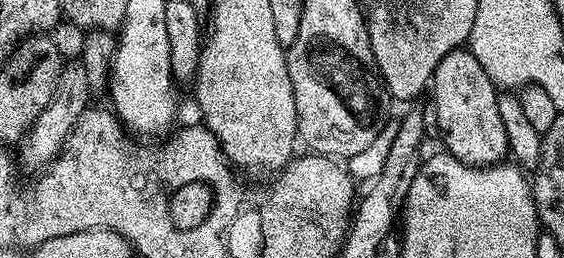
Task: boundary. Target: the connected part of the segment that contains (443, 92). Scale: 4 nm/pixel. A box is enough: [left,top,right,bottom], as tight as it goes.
[433,49,508,167]

